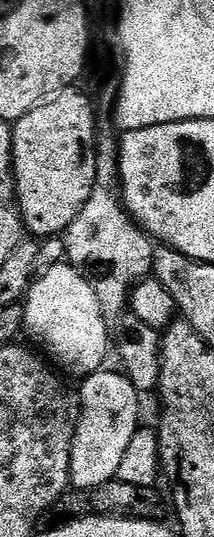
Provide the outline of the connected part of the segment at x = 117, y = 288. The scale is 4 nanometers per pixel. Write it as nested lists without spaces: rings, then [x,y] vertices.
[[[101,130],[96,136],[94,189],[90,193],[90,201],[82,205],[82,213],[78,213],[78,217],[74,217],[74,221],[68,226],[63,240],[68,250],[67,262],[80,272],[80,276],[90,285],[90,289],[94,289],[98,305],[102,305],[104,320],[110,325],[116,325],[129,310],[132,291],[137,283],[152,275],[154,240],[147,231],[136,224],[132,214],[124,208],[124,196],[120,194],[120,144],[117,132],[112,131]]]

